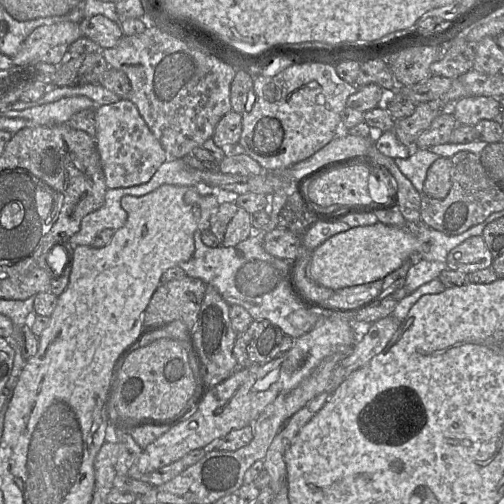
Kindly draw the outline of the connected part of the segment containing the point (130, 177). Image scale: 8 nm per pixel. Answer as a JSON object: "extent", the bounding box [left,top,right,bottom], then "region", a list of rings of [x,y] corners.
{"extent":[95,98,167,189],"region":[[[128,98],[99,106],[95,111],[96,147],[108,189],[147,183],[165,162],[167,155],[158,139]]]}

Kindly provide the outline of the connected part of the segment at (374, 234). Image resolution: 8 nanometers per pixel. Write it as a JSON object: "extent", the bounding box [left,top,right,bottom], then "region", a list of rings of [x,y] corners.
{"extent":[307,222,424,290],"region":[[[377,222],[350,227],[347,231],[331,236],[313,251],[307,266],[307,276],[316,284],[333,290],[357,286],[382,280],[406,261],[419,258],[424,250],[422,226],[399,227]]]}

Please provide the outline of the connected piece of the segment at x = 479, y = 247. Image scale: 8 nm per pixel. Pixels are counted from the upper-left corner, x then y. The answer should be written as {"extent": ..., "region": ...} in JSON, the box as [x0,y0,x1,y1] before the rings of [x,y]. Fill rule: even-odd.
{"extent":[446,236,493,274],"region":[[[472,236],[448,253],[446,267],[470,274],[491,267],[493,259],[483,237]]]}

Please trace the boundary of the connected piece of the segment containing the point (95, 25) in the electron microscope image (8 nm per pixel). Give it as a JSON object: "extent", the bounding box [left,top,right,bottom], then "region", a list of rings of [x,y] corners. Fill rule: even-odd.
{"extent":[79,15,123,49],"region":[[[103,15],[83,18],[79,27],[81,35],[97,43],[101,49],[115,47],[123,37],[120,25]]]}

